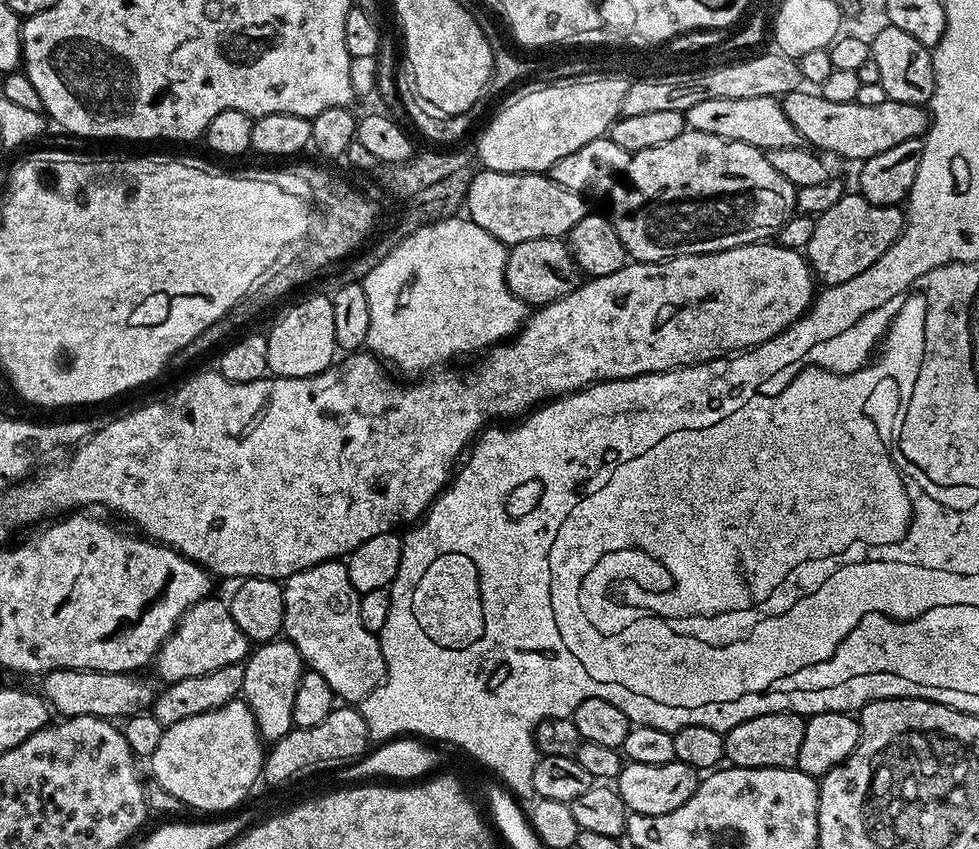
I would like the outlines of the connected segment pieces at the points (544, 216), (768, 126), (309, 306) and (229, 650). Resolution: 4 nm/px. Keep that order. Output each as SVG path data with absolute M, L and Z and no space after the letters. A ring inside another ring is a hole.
M477 171L476 177L470 182L468 197L466 199L467 219L473 220L486 234L490 234L505 246L511 246L518 242L530 242L534 238L567 237L568 232L582 222L582 218L589 215L590 208L583 195L574 190L566 190L566 186L558 186L558 182L552 180L551 175L539 172L490 172Z
M763 96L762 98L706 98L706 102L698 102L696 105L690 106L690 110L686 114L686 124L693 132L714 134L718 138L726 138L734 142L746 142L750 146L761 150L797 146L801 143L800 135L794 130L790 118L786 118L783 103L775 96Z
M314 294L300 300L272 329L266 332L268 337L268 371L273 376L289 376L290 378L306 378L327 368L333 367L332 355L338 349L334 338L334 306L331 295Z
M209 598L200 600L196 605L188 610L188 612L176 624L176 629L168 635L164 645L160 647L160 651L156 653L154 661L154 669L158 675L164 679L165 685L178 682L182 678L194 678L195 676L205 676L214 670L222 670L231 664L239 664L248 659L250 655L250 641L246 638L246 634L242 634L242 630L238 630L238 622L234 622L234 618L230 614L227 603L222 599L215 600Z

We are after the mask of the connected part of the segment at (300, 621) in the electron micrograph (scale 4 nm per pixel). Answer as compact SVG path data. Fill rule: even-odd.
M327 560L287 577L284 590L283 635L291 642L305 665L322 674L332 691L344 702L366 699L381 684L386 673L377 633L366 630L356 616L360 596L350 582L347 563Z

